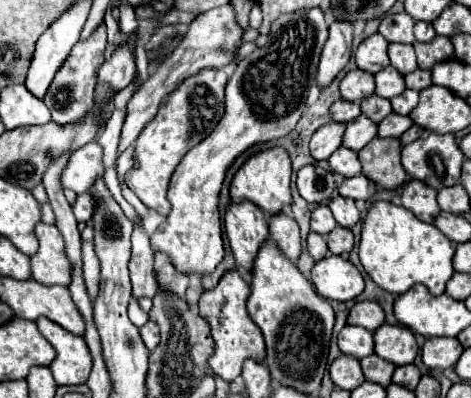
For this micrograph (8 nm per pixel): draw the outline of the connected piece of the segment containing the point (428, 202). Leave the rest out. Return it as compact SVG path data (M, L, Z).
M416 179L404 185L402 205L426 223L434 223L434 219L440 213L440 207L438 207L438 201L436 201L436 189L428 187L428 185L424 185L422 181L416 181Z

